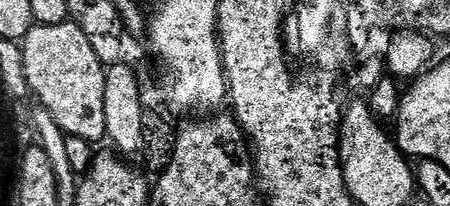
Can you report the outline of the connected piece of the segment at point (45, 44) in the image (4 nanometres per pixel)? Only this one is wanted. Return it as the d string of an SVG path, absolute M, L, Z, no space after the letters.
M73 22L60 26L35 24L20 41L24 74L29 95L38 99L40 108L56 120L56 125L66 136L84 138L92 146L106 140L104 122L104 86L107 69L96 58L84 30Z

